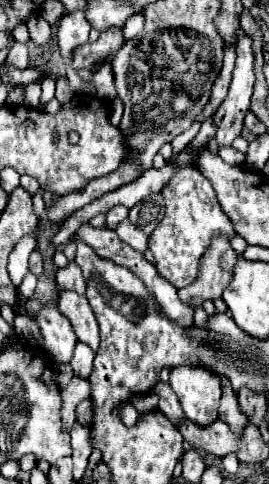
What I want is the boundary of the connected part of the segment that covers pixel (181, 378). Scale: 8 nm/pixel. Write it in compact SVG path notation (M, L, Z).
M180 365L170 371L170 385L184 409L184 415L198 423L210 425L218 419L220 379L204 367Z

